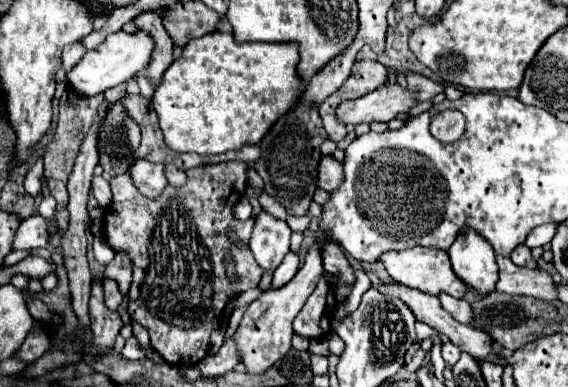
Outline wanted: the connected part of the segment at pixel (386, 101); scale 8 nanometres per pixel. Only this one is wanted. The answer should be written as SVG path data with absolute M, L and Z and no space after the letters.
M387 68L389 85L383 85L375 89L373 93L367 93L365 97L343 101L337 107L337 117L347 125L359 125L359 123L373 123L373 121L391 121L393 117L409 111L413 105L417 105L419 91L409 91L407 87L401 87L397 83L397 71Z

